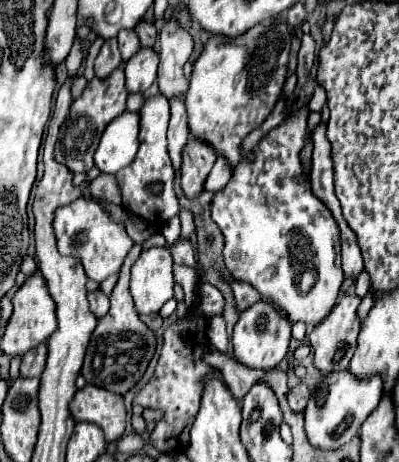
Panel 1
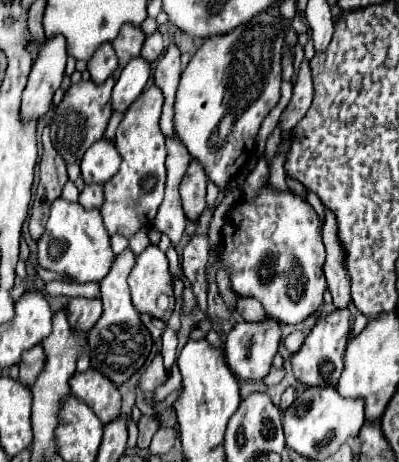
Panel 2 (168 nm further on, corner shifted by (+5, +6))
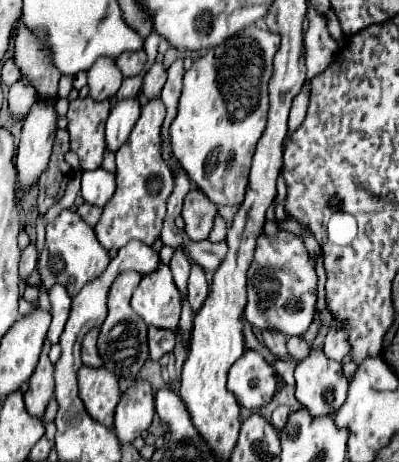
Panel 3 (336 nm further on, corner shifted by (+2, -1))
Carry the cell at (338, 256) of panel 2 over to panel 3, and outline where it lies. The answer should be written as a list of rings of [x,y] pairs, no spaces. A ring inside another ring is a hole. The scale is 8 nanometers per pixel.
[[[337,319],[331,321],[323,351],[333,361],[341,361],[349,353],[349,343],[345,339],[345,325],[341,321],[337,321]]]

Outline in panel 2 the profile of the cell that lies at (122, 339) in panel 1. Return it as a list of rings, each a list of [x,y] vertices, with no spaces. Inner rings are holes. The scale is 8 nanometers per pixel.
[[[124,250],[116,256],[112,270],[100,282],[104,312],[100,320],[94,324],[94,328],[88,332],[90,368],[104,374],[114,384],[124,384],[132,374],[136,374],[146,362],[152,348],[152,336],[148,328],[142,324],[142,320],[138,320],[138,312],[130,302],[130,290],[126,284],[126,278],[134,266],[134,260],[136,256],[130,250]]]

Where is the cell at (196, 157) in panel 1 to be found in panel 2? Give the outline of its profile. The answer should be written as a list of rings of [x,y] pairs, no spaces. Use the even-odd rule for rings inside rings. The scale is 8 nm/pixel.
[[[192,160],[186,176],[180,182],[180,196],[182,196],[182,208],[186,212],[186,218],[198,220],[202,210],[206,208],[206,174],[202,172],[198,160]]]

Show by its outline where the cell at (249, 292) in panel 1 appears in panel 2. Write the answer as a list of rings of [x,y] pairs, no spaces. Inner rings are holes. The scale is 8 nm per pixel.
[[[238,296],[238,298],[236,298],[236,312],[238,312],[244,320],[248,320],[248,322],[266,318],[266,312],[264,312],[262,304],[260,304],[256,298],[248,298],[248,296]]]

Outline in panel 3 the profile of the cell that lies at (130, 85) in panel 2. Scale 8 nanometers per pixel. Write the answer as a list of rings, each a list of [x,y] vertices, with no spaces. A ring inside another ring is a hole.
[[[125,99],[125,101],[115,103],[107,119],[107,129],[105,129],[107,151],[117,153],[117,149],[127,141],[135,121],[139,119],[139,111],[141,107],[137,99]]]

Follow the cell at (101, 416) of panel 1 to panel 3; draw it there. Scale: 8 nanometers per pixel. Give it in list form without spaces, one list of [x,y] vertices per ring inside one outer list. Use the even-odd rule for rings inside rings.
[[[81,367],[79,371],[79,397],[87,409],[87,413],[103,423],[105,427],[113,427],[115,407],[119,403],[121,391],[117,385],[117,375],[105,367]]]

